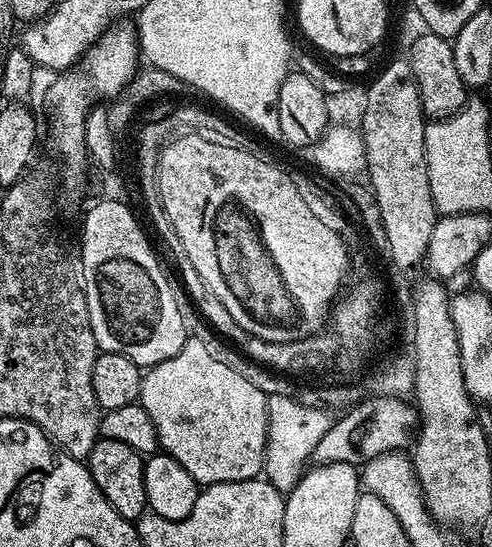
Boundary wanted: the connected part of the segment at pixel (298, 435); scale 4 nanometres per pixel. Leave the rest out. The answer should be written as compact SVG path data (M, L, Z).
M271 396L267 402L267 446L265 447L264 479L287 494L301 481L315 446L327 434L331 416L324 407L313 407L293 401L290 397Z

